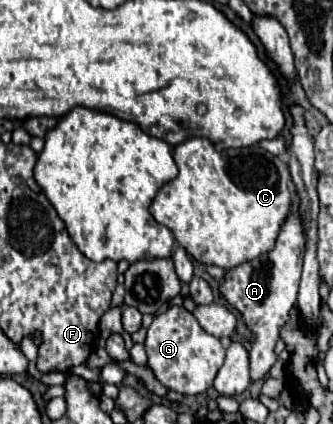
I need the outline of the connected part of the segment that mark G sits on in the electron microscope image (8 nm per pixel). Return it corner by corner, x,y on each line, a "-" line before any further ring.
170,307
168,311
154,317
152,325
148,327
144,345
148,351
150,369
154,371
158,381
166,389
178,391
184,395
204,393
212,385
218,369
222,367
224,353
226,353
220,339
214,335
208,335
198,325
194,315
184,307

